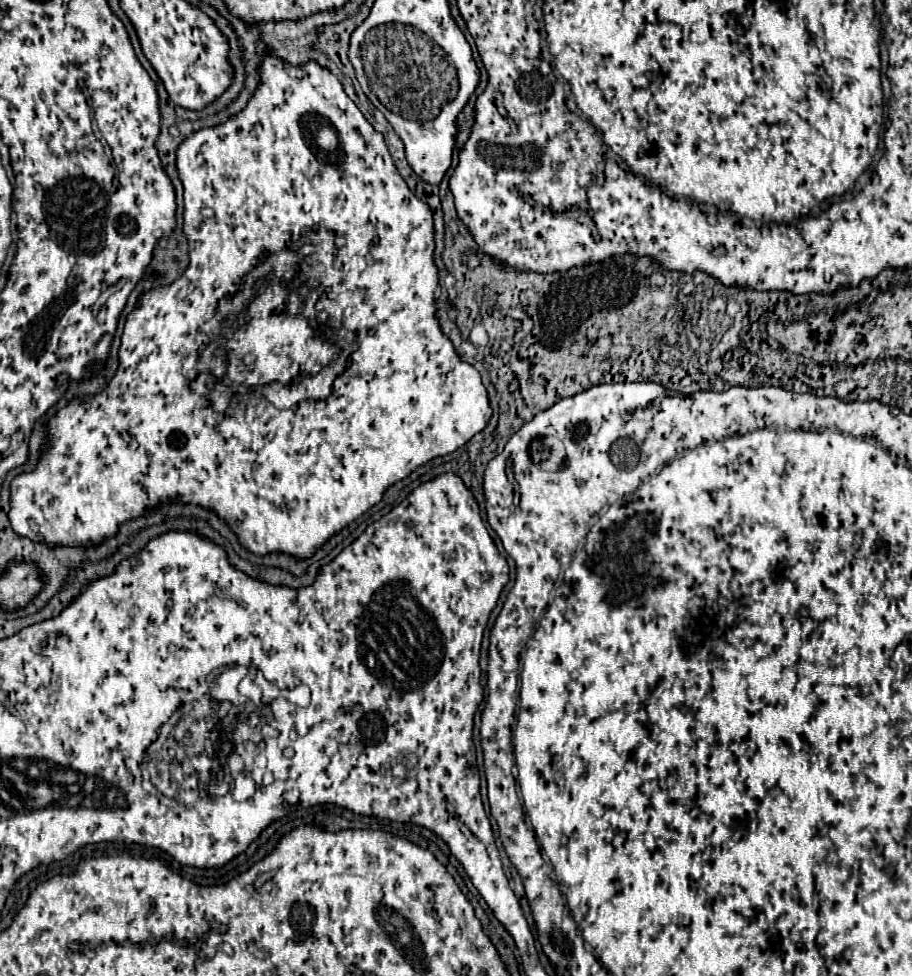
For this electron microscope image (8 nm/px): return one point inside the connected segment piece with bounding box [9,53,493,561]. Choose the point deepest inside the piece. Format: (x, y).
(286, 484)

